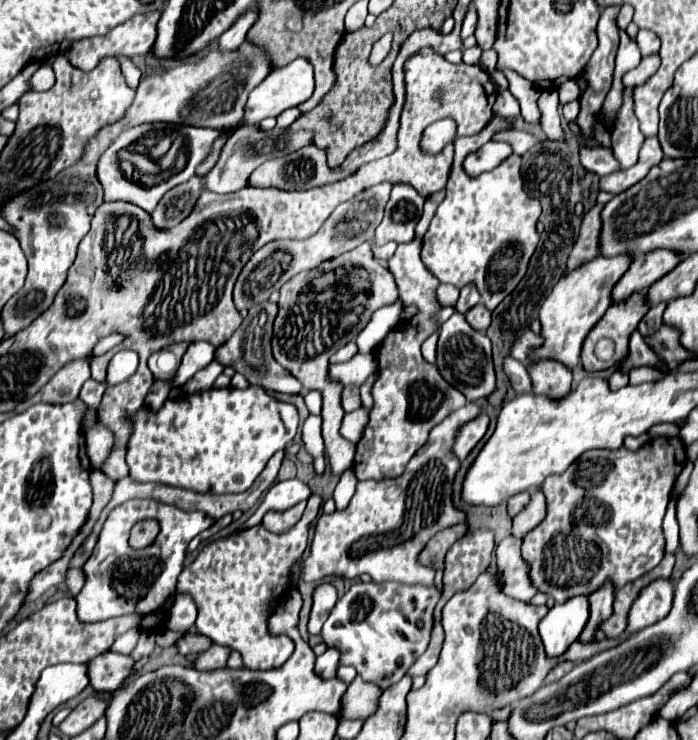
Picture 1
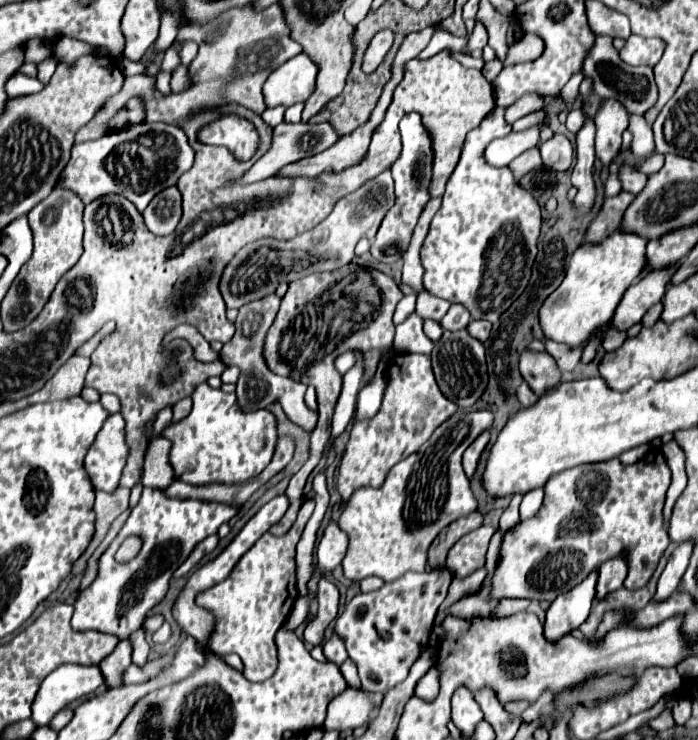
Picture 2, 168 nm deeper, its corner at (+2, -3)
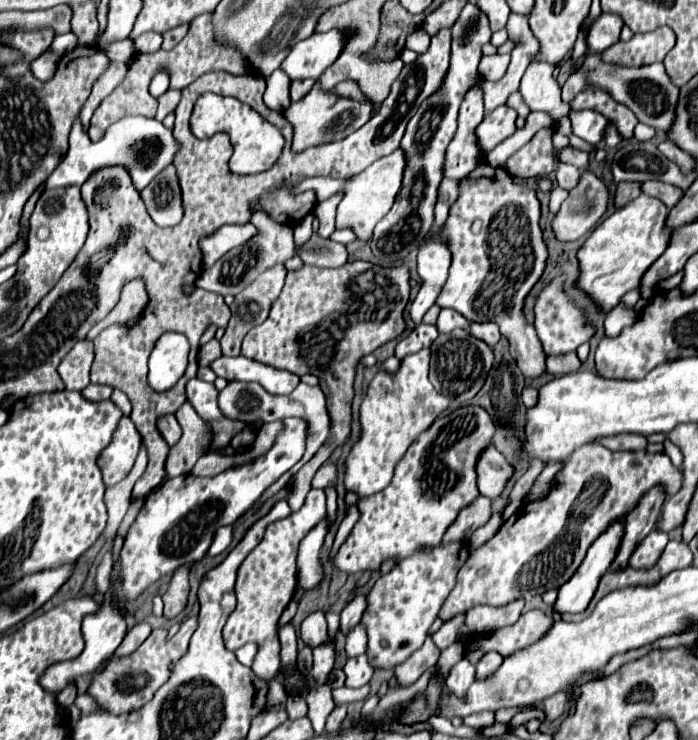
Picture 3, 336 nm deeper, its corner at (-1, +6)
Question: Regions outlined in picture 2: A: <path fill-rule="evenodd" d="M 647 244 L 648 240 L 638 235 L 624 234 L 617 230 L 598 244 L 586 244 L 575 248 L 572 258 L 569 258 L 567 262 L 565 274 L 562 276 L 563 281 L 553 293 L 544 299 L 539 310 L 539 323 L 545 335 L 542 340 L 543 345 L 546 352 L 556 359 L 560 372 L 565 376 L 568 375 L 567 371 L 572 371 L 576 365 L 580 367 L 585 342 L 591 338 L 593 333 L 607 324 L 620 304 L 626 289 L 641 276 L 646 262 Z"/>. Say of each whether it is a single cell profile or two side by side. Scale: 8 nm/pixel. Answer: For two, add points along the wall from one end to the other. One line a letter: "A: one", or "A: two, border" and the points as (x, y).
A: two, border (545, 337), (572, 348), (584, 344)

